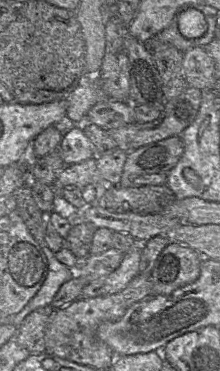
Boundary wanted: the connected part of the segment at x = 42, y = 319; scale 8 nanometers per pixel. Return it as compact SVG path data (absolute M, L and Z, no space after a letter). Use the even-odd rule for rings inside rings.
M44 307L35 310L16 330L17 342L31 355L45 353L45 328L51 309L51 307Z

